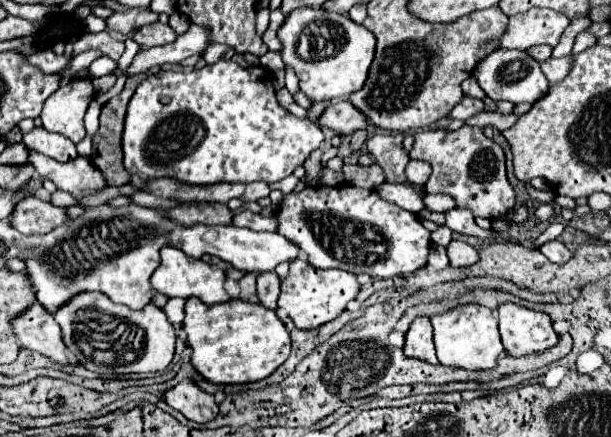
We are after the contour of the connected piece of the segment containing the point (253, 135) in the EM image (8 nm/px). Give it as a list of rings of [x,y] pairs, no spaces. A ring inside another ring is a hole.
[[[222,60],[192,72],[158,72],[148,76],[136,88],[122,132],[124,168],[130,172],[130,184],[142,190],[156,178],[174,178],[188,186],[210,186],[218,182],[278,182],[304,164],[308,154],[324,142],[322,128],[308,118],[296,118],[276,102],[274,74],[262,66],[242,68],[234,60]]]

